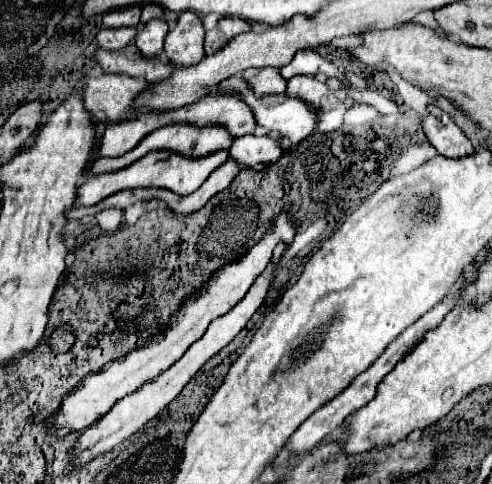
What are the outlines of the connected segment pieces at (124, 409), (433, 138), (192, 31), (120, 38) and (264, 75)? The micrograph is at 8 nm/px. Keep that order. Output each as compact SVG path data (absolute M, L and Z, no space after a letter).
M280 242L280 244L274 248L274 256L272 256L270 264L268 264L266 270L256 278L256 282L252 284L252 288L248 290L248 294L246 294L230 312L226 312L224 316L216 318L216 320L208 326L208 330L204 332L204 336L202 336L200 340L196 340L196 342L184 352L184 356L182 356L180 360L176 360L170 368L166 368L164 372L160 372L156 378L144 382L134 394L128 394L126 398L118 400L118 402L112 406L110 414L106 414L106 418L100 418L94 426L90 426L90 428L84 432L84 436L80 438L80 442L76 444L76 448L72 450L74 468L80 468L82 464L90 462L94 456L106 454L106 452L110 452L112 448L116 448L122 440L126 440L128 436L132 436L134 432L138 432L146 422L150 422L152 418L156 418L156 416L182 392L182 388L186 386L186 382L188 382L214 354L218 354L218 352L246 326L246 322L252 318L252 314L260 308L260 304L264 302L264 296L266 296L266 292L268 292L268 288L270 288L270 284L272 284L272 280L274 280L276 268L278 268L280 260L284 258L286 250L288 250L288 246L286 246L284 242Z
M434 104L428 106L428 112L430 114L424 120L424 132L426 132L426 138L432 142L432 146L438 150L438 154L448 158L460 158L476 152L472 142L454 124L450 114L446 114Z
M184 12L174 30L168 32L164 52L174 66L190 66L204 58L204 26L198 14Z
M102 28L96 34L96 40L104 50L122 50L134 40L134 36L136 36L136 28L118 28L118 30Z
M246 70L242 72L242 78L248 82L256 98L282 94L286 90L286 80L280 78L278 70Z

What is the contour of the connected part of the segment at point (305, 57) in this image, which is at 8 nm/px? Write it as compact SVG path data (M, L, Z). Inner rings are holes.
M300 50L294 56L294 62L290 62L290 66L282 66L280 68L280 74L286 80L292 78L292 76L298 76L298 74L314 76L314 62L328 62L328 60L322 58L316 50Z

